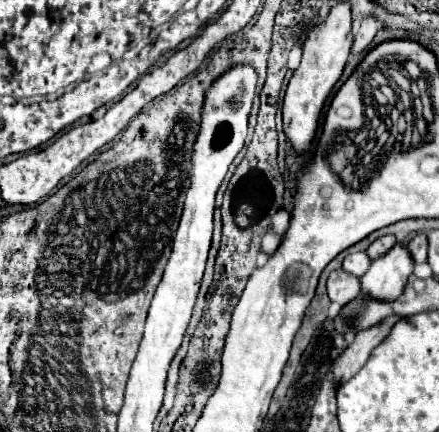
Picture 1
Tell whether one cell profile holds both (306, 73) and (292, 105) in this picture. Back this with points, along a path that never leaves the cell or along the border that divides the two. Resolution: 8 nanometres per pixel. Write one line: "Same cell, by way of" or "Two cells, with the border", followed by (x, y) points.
Same cell, by way of (308, 92)

